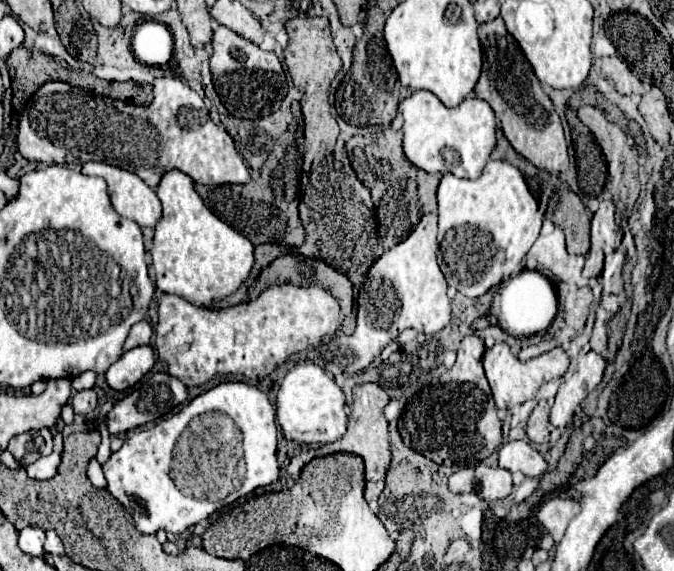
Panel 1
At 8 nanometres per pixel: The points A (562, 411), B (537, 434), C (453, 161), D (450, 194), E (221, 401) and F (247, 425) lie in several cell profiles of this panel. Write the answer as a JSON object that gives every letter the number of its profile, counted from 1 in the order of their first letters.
{"A":1,"B":2,"C":3,"D":4,"E":5,"F":5}

